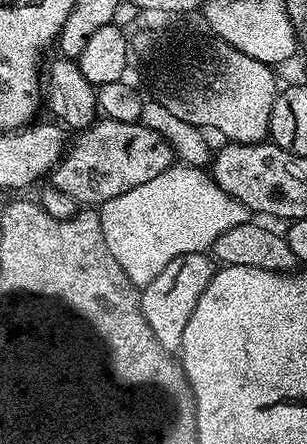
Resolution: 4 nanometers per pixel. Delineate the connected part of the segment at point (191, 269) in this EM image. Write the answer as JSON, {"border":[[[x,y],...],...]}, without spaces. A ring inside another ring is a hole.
{"border":[[[191,253],[178,255],[178,259],[170,259],[150,284],[143,286],[140,293],[140,310],[158,343],[169,351],[179,350],[182,335],[186,331],[186,323],[190,323],[190,315],[206,287],[212,281],[214,261],[211,256]]]}

